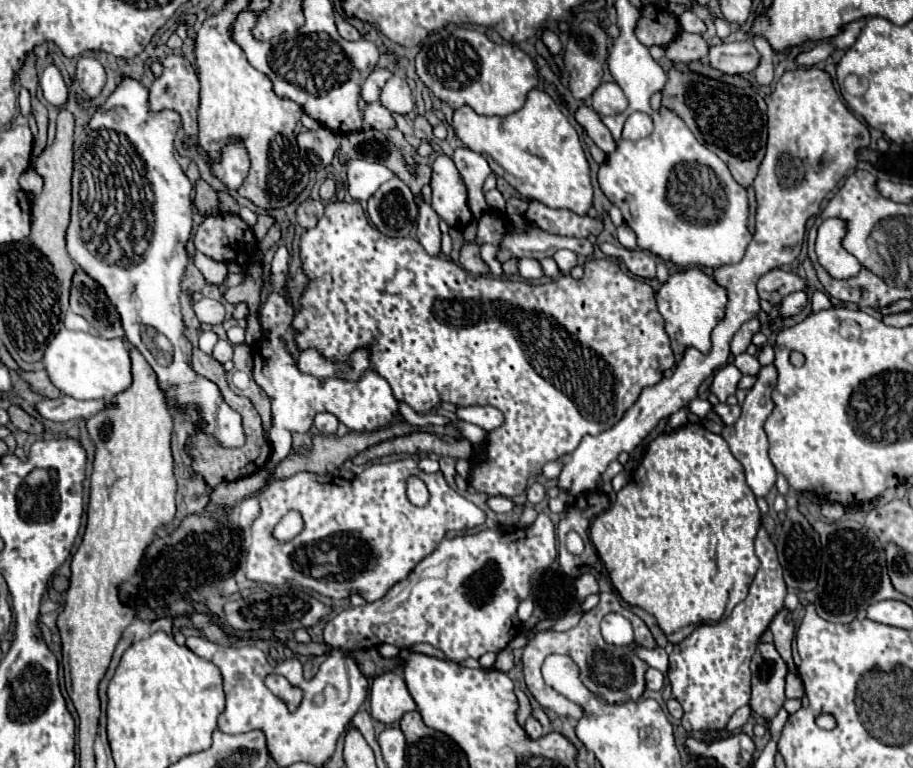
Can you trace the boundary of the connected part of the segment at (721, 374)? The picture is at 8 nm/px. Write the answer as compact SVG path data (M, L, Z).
M733 363L721 367L721 369L715 373L715 379L713 379L713 385L711 385L711 393L717 395L717 399L719 399L721 403L725 403L725 399L727 399L729 395L735 395L737 383L739 383L741 377L743 377L743 373L741 373Z

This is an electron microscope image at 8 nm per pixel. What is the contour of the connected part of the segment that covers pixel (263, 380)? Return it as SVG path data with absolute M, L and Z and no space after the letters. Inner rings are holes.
M279 245L271 261L271 273L267 279L271 291L259 313L263 339L253 349L253 379L271 399L273 411L273 427L269 431L273 455L267 463L267 469L273 469L281 459L285 459L291 453L291 433L309 431L313 425L313 417L321 411L337 415L337 419L351 431L375 431L387 427L387 423L393 423L399 417L399 401L391 393L389 383L373 369L367 369L363 377L359 377L357 381L339 377L319 379L299 371L297 361L283 339L283 333L287 331L287 325L291 325L295 315L291 303L287 301L287 279L289 279L289 251L283 245Z

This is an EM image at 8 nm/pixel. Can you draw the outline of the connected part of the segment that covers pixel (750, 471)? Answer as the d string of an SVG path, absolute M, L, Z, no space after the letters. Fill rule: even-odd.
M773 365L763 367L761 373L759 373L759 379L755 381L755 385L747 393L747 399L743 403L743 413L741 413L739 421L733 425L733 431L730 431L730 426L724 426L721 433L723 439L727 441L733 457L741 463L745 479L747 479L747 485L751 487L755 497L765 497L769 493L769 489L775 485L775 477L777 477L777 471L769 461L769 453L767 453L769 443L767 443L767 435L763 431L763 423L765 423L765 419L769 417L769 413L775 407L773 401L771 401L771 391L773 391L775 383L777 383L775 367Z

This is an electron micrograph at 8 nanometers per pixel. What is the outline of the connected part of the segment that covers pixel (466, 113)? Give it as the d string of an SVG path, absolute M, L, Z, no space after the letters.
M533 89L525 105L519 111L503 117L501 123L495 123L495 117L477 115L467 105L459 107L453 113L453 129L465 147L481 153L493 171L523 197L541 201L547 207L569 209L577 215L587 215L591 209L593 185L579 135L547 93Z

